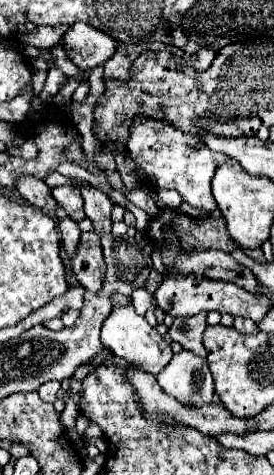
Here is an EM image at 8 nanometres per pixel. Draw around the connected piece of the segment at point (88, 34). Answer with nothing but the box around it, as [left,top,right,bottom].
[63,23,119,71]

